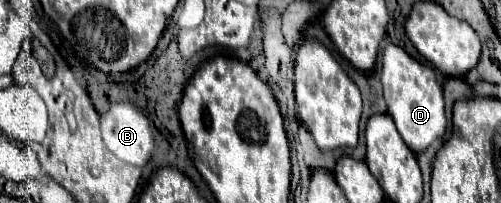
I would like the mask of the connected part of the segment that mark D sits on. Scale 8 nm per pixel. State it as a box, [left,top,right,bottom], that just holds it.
[381,44,447,154]

